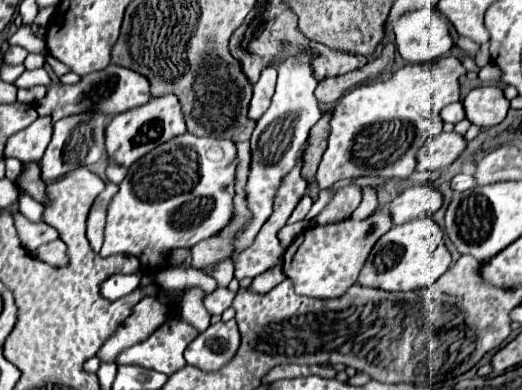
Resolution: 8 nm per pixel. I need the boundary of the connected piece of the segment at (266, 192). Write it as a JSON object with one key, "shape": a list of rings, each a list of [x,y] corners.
{"shape":[[[304,52],[300,56],[288,58],[286,62],[278,64],[278,82],[276,82],[276,92],[272,96],[272,104],[262,114],[262,118],[256,122],[256,128],[250,140],[252,162],[250,162],[250,176],[244,188],[248,210],[250,210],[250,220],[244,226],[244,230],[234,236],[234,254],[240,254],[244,248],[248,248],[252,240],[256,238],[260,226],[270,218],[274,196],[282,184],[282,178],[296,166],[300,152],[302,152],[302,144],[308,138],[310,128],[322,116],[318,102],[314,98],[314,90],[318,82],[312,76],[310,60],[312,60],[312,54]]]}

